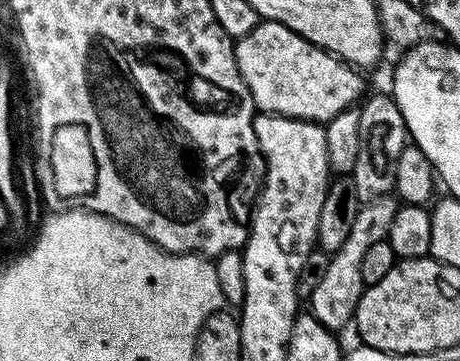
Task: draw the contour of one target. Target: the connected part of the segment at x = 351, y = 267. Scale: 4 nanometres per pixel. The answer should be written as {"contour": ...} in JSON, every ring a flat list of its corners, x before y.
{"contour":[[392,196,376,198,373,202,363,203,358,216,354,216,354,225,350,228,350,236,346,236,346,244,342,244,342,248,331,251,326,276,322,276,322,281,318,283,318,288,314,288,310,299,310,305,312,305,310,313,327,330,340,332,347,322,349,325,355,319,358,300,366,289,362,280,362,259,366,257,370,244,378,244,387,239,388,229,397,209,397,199]]}

